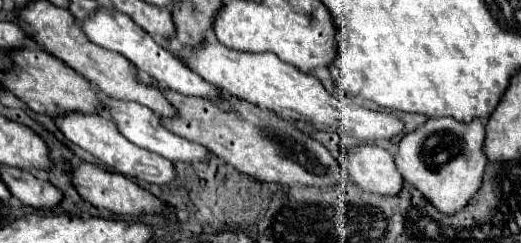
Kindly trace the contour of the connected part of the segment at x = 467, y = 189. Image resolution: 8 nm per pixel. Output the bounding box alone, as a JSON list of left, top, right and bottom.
[394,117,486,213]

